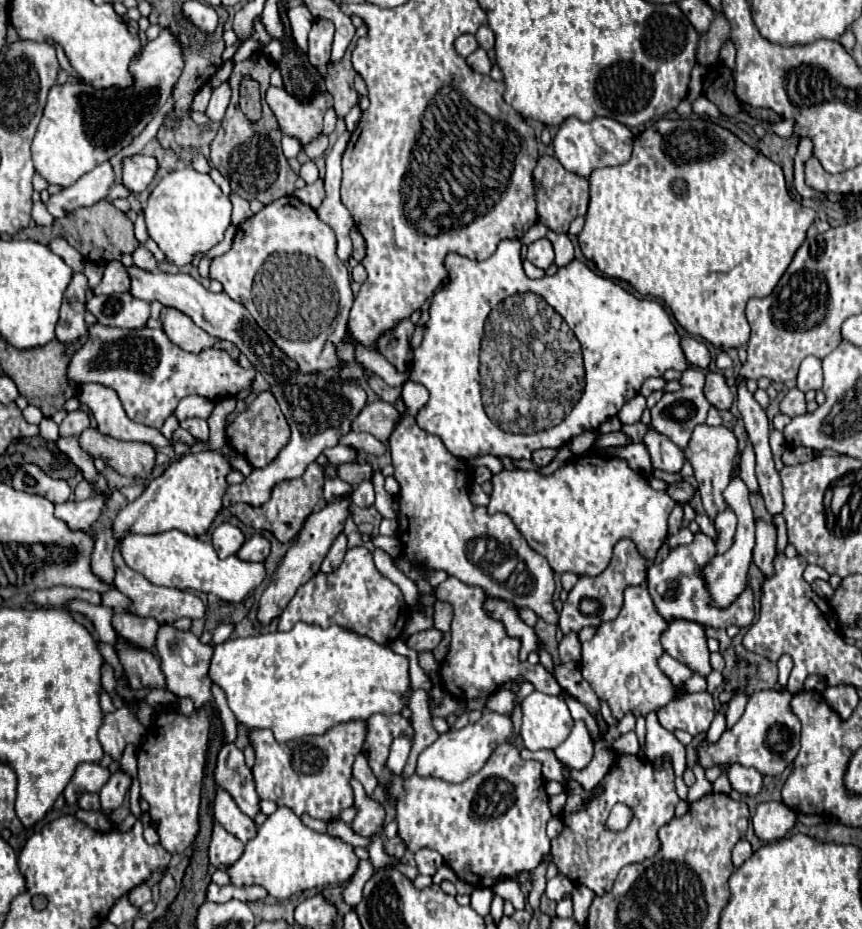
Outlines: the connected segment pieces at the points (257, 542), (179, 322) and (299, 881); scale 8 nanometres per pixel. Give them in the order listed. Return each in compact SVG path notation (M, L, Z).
M253 535L249 541L243 543L243 547L237 551L237 557L241 561L251 561L251 563L261 563L269 555L269 541L263 539L261 535Z
M163 307L161 311L161 323L169 339L189 353L201 353L211 347L219 347L219 339L205 333L201 327L197 327L185 313L177 309Z
M279 807L257 829L257 835L245 845L245 853L229 865L225 871L235 887L261 885L277 901L285 901L307 889L343 883L357 871L357 855L353 847L329 837L327 833L315 833L287 807Z

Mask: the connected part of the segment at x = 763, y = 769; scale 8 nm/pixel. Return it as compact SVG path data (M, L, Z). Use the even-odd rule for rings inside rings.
M765 689L751 693L745 713L737 721L731 731L725 731L715 745L699 745L699 761L703 767L711 767L713 763L725 763L731 767L733 763L741 763L745 767L755 767L763 775L781 775L787 765L799 753L799 719L791 711L793 693L783 689Z

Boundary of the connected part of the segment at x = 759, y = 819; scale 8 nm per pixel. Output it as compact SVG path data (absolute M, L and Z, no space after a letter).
M767 801L761 803L753 815L753 829L755 835L763 843L783 839L797 823L797 813L783 805L781 801Z

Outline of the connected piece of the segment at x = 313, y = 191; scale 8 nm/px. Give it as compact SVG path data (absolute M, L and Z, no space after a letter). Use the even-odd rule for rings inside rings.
M317 179L315 183L307 185L307 189L295 189L295 193L293 193L293 195L295 195L299 201L303 201L303 203L311 205L313 209L317 209L317 207L321 205L323 197L325 197L325 191L323 191L323 181L321 181L321 179Z

